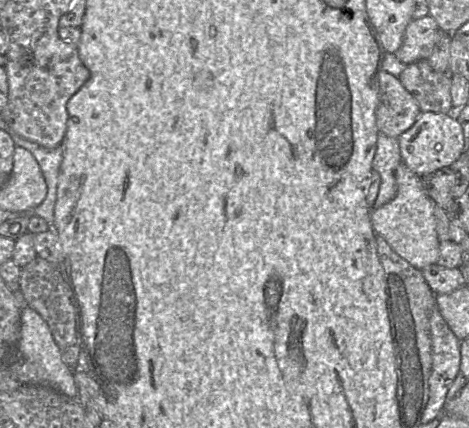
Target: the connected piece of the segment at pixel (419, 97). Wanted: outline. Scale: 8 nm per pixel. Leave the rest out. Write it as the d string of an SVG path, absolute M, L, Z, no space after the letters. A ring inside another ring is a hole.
M419 60L407 64L398 79L416 100L421 111L453 112L449 73L435 71L427 60Z

